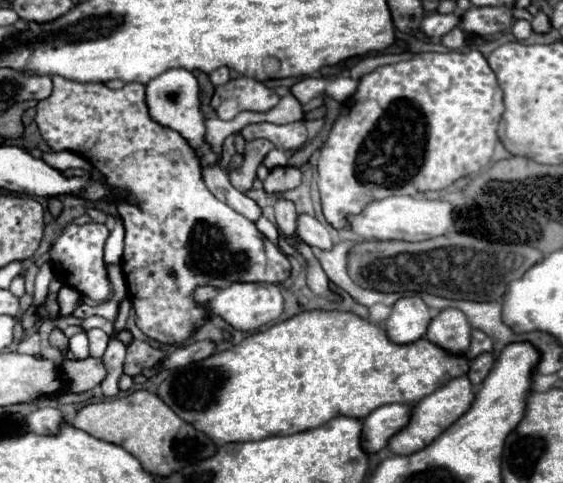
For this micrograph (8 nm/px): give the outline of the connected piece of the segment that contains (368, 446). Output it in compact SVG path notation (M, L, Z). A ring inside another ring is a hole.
M383 405L377 407L371 415L363 419L363 431L361 431L361 447L365 453L377 453L387 445L387 439L395 435L395 431L403 429L409 419L411 405Z

